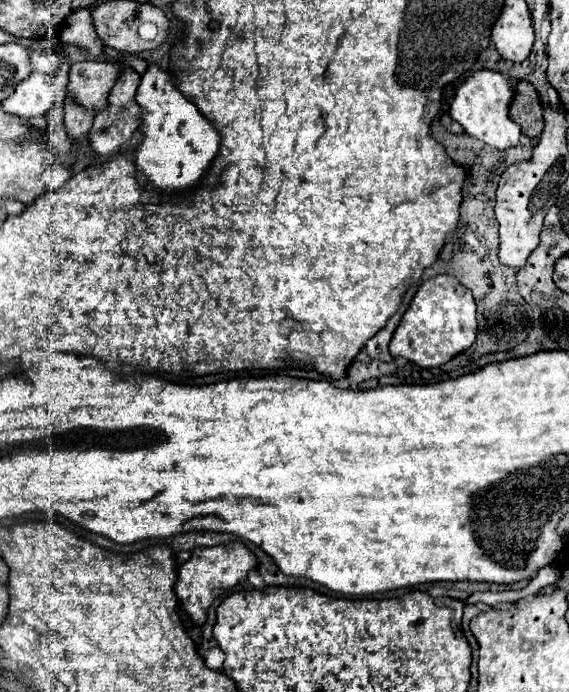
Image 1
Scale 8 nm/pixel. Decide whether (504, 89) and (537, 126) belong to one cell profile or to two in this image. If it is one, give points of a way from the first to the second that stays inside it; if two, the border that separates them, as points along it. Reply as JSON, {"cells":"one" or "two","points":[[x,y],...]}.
{"cells":"two","points":[[515,82],[516,94],[510,109],[510,117],[517,124],[519,124],[523,136]]}

